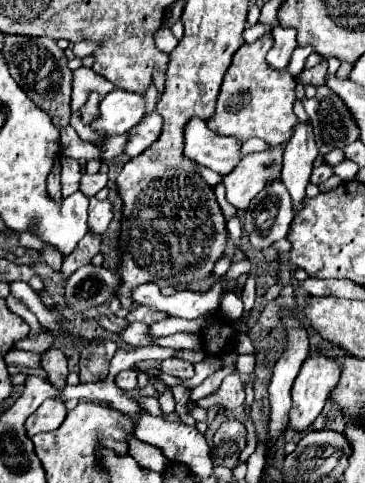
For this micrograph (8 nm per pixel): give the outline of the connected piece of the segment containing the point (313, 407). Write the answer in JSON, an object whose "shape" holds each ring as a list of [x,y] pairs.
{"shape":[[[310,354],[292,386],[292,410],[288,426],[296,432],[308,430],[322,412],[330,390],[338,384],[340,366],[324,354]]]}

